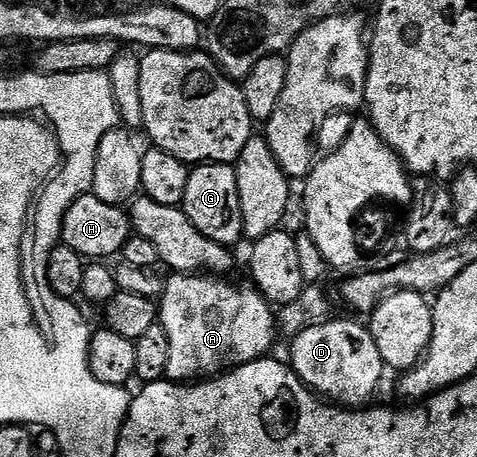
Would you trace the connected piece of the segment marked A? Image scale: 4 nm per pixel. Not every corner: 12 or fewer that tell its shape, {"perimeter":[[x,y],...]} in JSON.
{"perimeter":[[172,274],[158,300],[166,378],[264,358],[277,315],[254,286]]}

